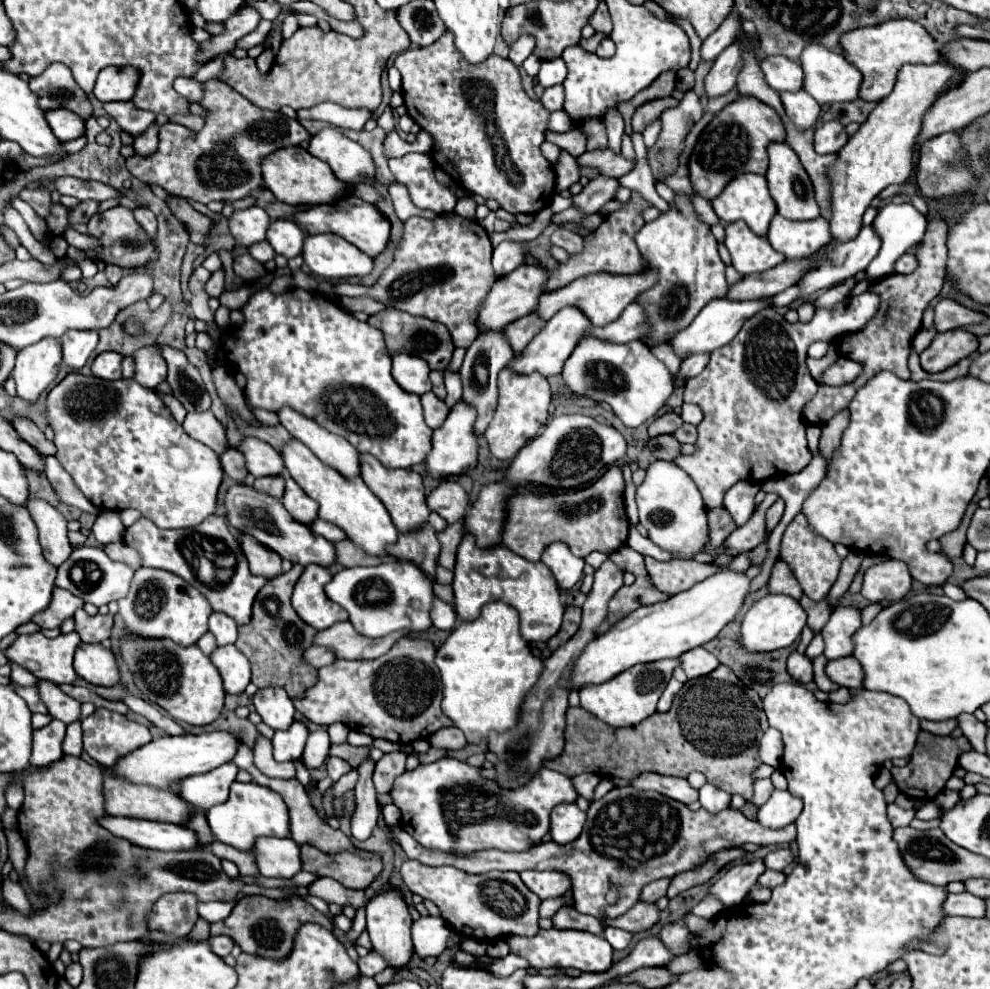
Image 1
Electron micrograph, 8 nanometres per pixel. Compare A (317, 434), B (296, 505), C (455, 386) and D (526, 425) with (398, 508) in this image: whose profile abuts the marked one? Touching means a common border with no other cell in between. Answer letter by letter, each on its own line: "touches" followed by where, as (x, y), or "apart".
A: touches (359, 463)
B: apart
C: apart
D: apart

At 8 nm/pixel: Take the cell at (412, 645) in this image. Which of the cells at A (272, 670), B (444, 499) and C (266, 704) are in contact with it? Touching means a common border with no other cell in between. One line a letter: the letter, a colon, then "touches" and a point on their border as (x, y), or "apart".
A: touches (308, 687)
B: apart
C: touches (293, 705)

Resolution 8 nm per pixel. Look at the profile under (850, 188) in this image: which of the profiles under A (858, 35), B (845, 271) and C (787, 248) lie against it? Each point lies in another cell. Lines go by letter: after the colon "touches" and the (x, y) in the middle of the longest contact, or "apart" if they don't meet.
A: touches (902, 67)
B: touches (849, 240)
C: touches (829, 231)

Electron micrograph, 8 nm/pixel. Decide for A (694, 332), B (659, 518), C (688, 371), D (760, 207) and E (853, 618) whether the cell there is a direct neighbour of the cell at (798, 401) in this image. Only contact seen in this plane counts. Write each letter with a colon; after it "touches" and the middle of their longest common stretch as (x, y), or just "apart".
A: touches (740, 329)
B: touches (689, 477)
C: touches (702, 369)
D: apart
E: apart

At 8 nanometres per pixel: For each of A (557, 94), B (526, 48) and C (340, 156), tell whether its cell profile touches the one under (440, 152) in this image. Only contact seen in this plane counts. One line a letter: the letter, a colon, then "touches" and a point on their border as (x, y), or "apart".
A: touches (543, 106)
B: touches (513, 62)
C: apart

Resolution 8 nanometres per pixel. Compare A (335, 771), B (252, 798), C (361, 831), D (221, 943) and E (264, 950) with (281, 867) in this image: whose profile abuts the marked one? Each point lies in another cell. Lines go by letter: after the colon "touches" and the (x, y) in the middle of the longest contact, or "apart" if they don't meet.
A: apart
B: touches (267, 836)
C: apart
D: apart
E: apart

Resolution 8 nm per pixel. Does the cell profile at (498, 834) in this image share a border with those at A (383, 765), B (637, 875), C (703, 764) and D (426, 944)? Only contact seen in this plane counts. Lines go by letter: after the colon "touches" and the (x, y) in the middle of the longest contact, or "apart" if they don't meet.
A: touches (395, 779)
B: touches (461, 852)
C: touches (558, 771)
D: apart

